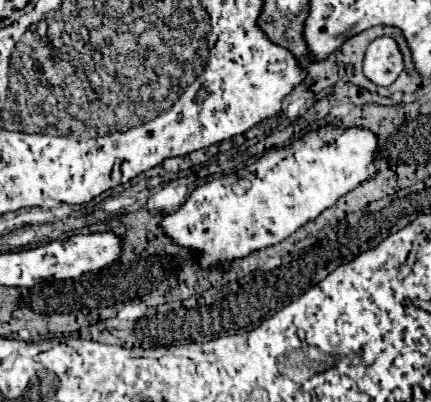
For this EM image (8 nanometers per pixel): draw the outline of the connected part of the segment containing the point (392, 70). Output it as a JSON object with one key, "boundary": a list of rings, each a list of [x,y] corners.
{"boundary":[[[384,35],[374,39],[364,57],[364,75],[376,85],[392,85],[396,77],[404,71],[404,57],[398,49],[398,43]]]}

